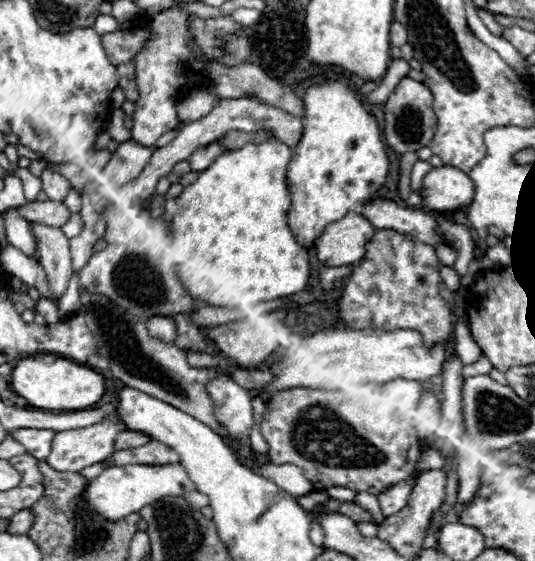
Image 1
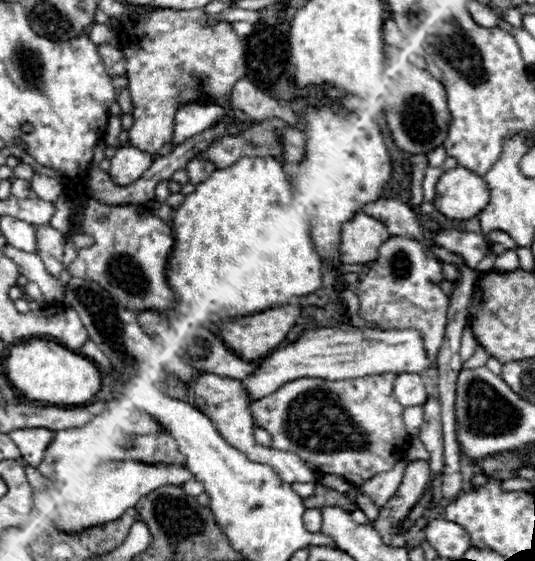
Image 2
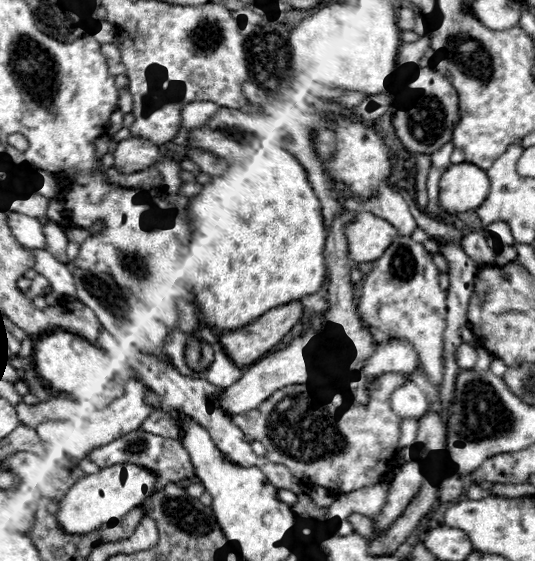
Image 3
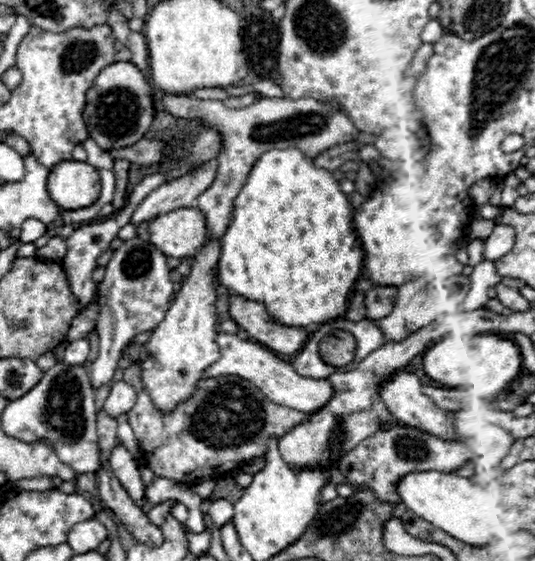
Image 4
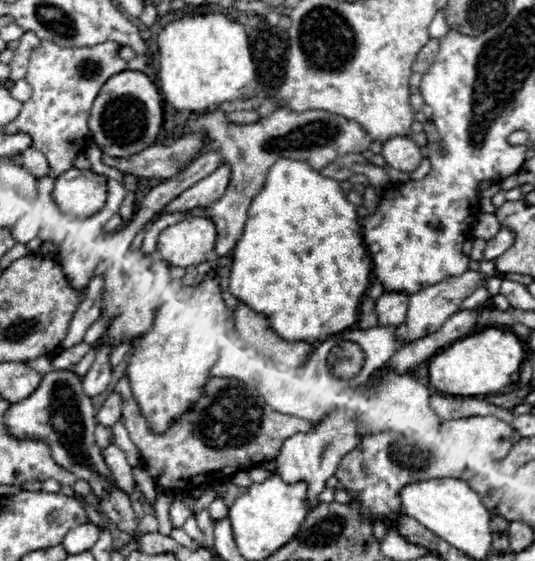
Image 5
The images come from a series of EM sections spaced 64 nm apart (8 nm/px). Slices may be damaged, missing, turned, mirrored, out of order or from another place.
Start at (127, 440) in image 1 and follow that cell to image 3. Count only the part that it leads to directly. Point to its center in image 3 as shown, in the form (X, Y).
(192, 397)

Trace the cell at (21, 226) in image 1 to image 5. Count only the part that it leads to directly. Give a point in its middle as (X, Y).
(503, 240)

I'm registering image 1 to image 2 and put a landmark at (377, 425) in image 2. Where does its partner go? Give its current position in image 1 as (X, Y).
(384, 436)

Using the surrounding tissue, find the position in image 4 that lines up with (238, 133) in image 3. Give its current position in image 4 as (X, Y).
(299, 125)

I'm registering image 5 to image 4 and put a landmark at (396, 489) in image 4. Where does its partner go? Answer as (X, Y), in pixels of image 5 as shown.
(391, 492)

